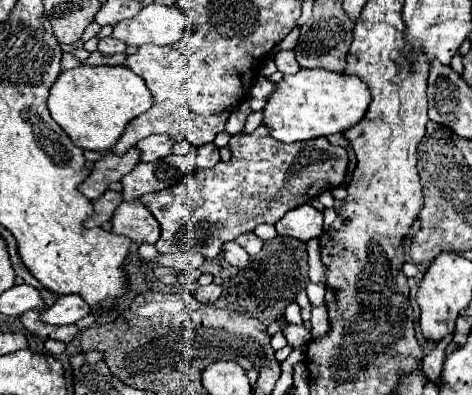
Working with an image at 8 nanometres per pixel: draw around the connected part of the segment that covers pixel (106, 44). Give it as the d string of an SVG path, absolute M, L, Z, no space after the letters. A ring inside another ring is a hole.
M103 38L103 40L99 40L99 52L101 54L123 54L125 44L115 38Z

